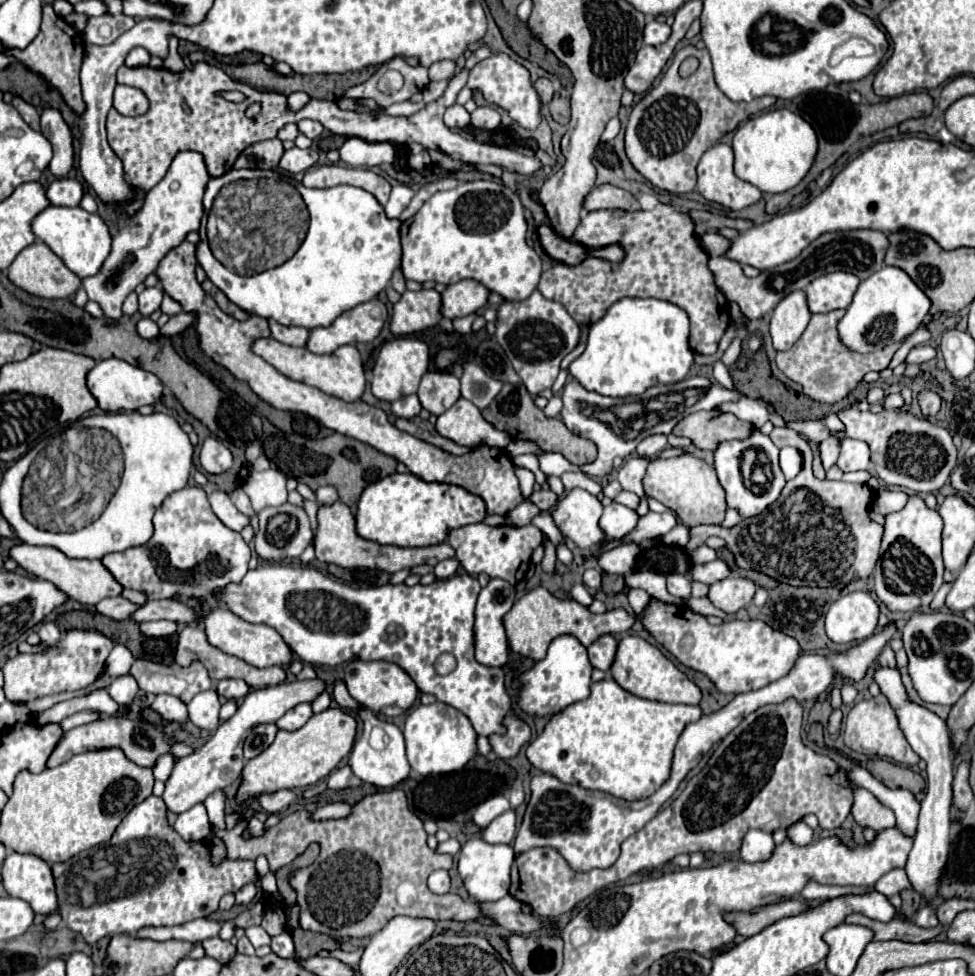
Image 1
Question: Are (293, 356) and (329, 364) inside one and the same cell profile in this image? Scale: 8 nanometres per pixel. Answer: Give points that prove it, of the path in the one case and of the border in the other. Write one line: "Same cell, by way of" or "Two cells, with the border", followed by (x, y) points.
Same cell, by way of (324, 367)

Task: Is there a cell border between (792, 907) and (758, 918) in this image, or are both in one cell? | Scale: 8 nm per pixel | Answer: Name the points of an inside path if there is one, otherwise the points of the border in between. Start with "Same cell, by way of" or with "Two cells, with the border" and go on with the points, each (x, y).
Same cell, by way of (775, 911)

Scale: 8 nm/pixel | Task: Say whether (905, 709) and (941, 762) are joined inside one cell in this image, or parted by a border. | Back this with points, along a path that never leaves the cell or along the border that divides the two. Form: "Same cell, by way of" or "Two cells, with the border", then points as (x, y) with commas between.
Same cell, by way of (935, 754)

